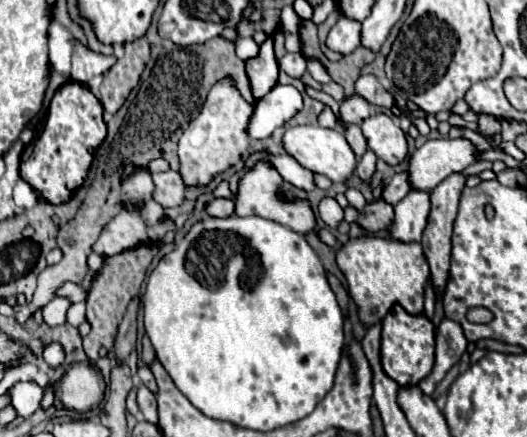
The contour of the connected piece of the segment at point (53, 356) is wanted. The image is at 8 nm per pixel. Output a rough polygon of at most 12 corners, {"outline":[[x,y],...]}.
{"outline":[[46,345],[43,360],[57,368],[65,360],[62,348]]}

